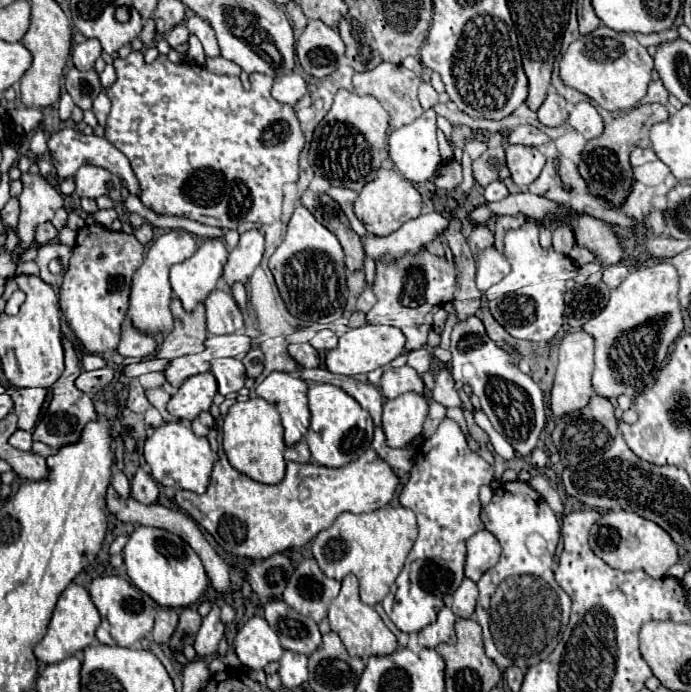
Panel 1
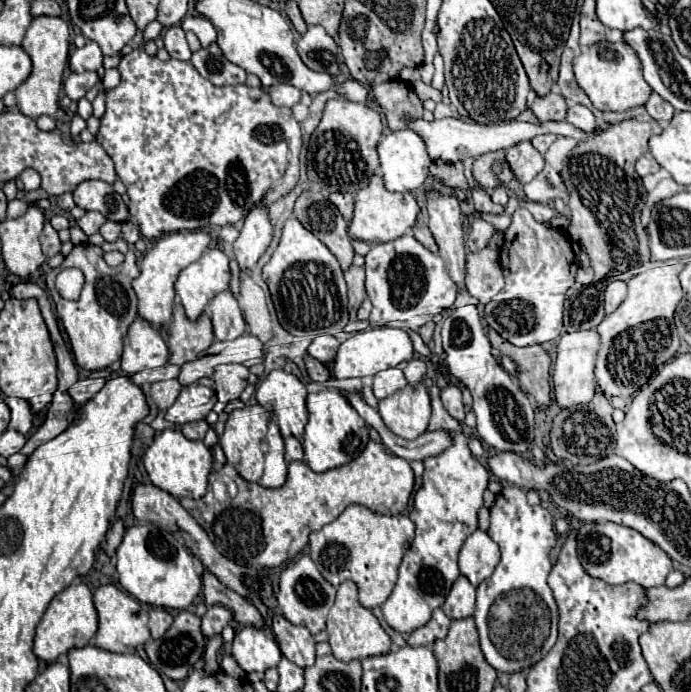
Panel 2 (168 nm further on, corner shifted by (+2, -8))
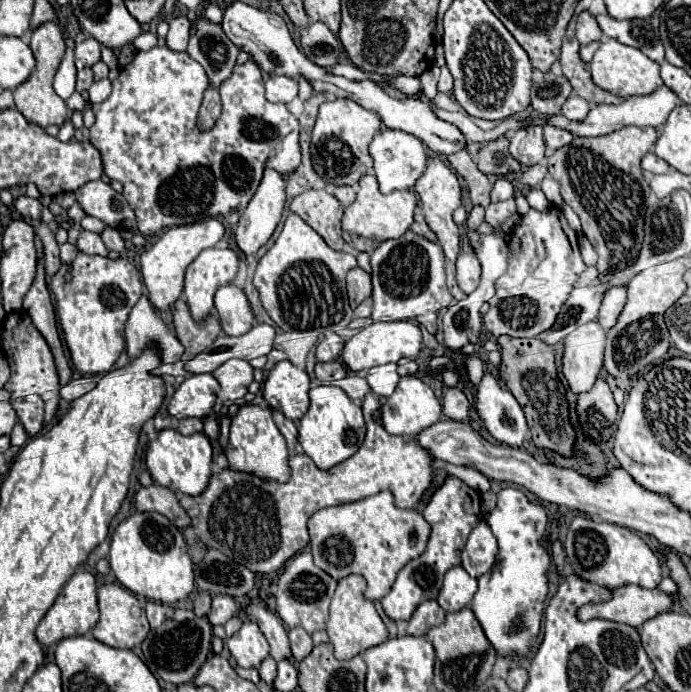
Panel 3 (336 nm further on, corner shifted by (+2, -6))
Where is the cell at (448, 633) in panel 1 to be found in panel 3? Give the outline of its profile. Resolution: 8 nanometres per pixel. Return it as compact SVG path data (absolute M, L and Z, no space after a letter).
M424 601L408 621L408 635L426 635L430 627L444 619L444 613L446 611L436 601Z

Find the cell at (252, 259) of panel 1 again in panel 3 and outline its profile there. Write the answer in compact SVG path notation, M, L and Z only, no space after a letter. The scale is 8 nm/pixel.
M266 169L264 179L240 215L236 225L236 243L244 255L254 255L274 233L284 209L284 179L280 173Z

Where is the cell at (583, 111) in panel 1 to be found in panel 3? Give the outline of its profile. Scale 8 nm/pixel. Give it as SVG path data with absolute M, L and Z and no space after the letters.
M570 95L568 101L562 105L562 115L570 121L582 121L588 111L590 111L590 105L578 95Z

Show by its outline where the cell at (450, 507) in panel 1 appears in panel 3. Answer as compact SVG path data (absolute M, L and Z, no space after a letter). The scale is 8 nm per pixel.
M448 475L444 479L444 483L430 497L422 515L428 521L428 525L432 527L426 551L418 559L406 563L402 567L392 591L382 599L384 613L394 621L402 621L402 619L410 621L410 617L414 615L414 609L422 601L436 599L442 589L442 579L444 579L446 571L452 569L454 565L460 565L460 549L464 547L466 537L470 535L474 525L478 525L478 521L480 521L480 493L476 489L468 487L462 479Z

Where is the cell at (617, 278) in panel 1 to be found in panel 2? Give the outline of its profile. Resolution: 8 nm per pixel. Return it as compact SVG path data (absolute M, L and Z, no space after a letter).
M612 281L608 287L606 287L606 293L604 293L604 309L606 309L606 315L616 311L618 305L624 301L626 297L626 283L624 281Z

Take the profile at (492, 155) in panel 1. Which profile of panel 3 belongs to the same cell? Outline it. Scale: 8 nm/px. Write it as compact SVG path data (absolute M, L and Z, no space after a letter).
M506 137L486 143L478 153L476 165L482 173L496 175L496 177L504 177L508 173L520 171L520 163L508 153L508 139Z

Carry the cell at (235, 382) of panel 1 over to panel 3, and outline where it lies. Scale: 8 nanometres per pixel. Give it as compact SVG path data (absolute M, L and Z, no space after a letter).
M230 359L222 363L214 373L216 381L220 383L220 399L222 401L236 401L248 393L248 385L252 383L252 367L244 359Z

